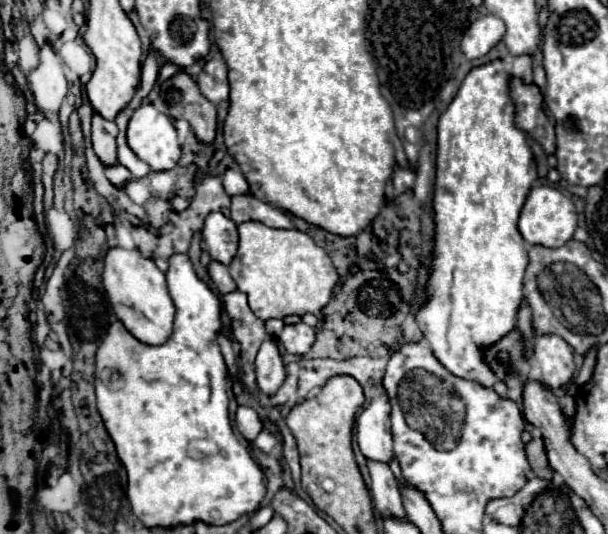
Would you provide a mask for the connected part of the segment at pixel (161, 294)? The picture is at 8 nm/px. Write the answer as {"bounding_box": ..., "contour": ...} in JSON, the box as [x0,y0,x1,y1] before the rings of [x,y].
{"bounding_box":[102,248,174,346],"contour":[[[112,248],[104,258],[102,280],[114,314],[136,340],[158,346],[170,338],[174,324],[174,304],[166,288],[166,276],[152,260],[146,260],[136,248]]]}

